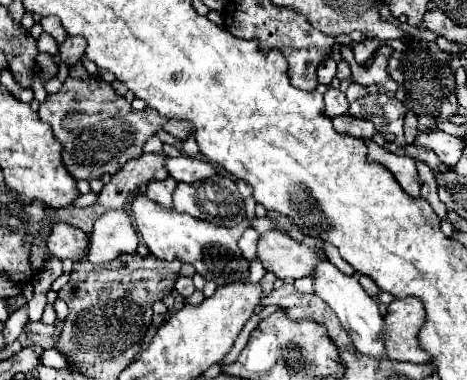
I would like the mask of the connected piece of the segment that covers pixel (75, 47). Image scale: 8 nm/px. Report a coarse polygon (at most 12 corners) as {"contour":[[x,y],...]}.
{"contour":[[66,37],[60,59],[68,65],[84,57],[84,39]]}

